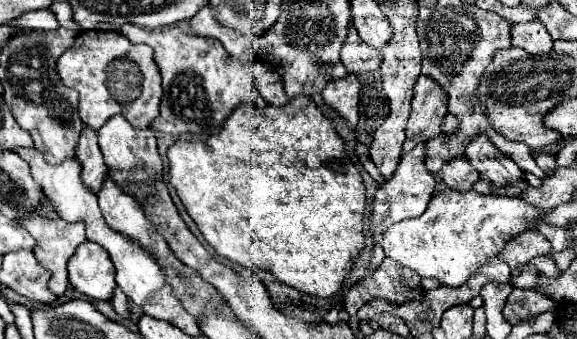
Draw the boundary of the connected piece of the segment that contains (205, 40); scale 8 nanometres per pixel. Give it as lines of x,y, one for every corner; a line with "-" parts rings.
122,25
120,35
124,35
130,43
146,43
154,49
154,61
158,65
160,77
162,77
162,101
160,101
160,115
152,123
154,129
162,133
170,133
174,137
178,135
214,135
220,131
222,123
226,117
238,107
244,105
250,91
254,89
254,81
250,75
250,69
240,63
238,59
230,57
222,43
214,37
200,37
190,31
182,31
182,27
168,27
168,29
156,29
156,31
146,31
142,27
132,27
132,25

